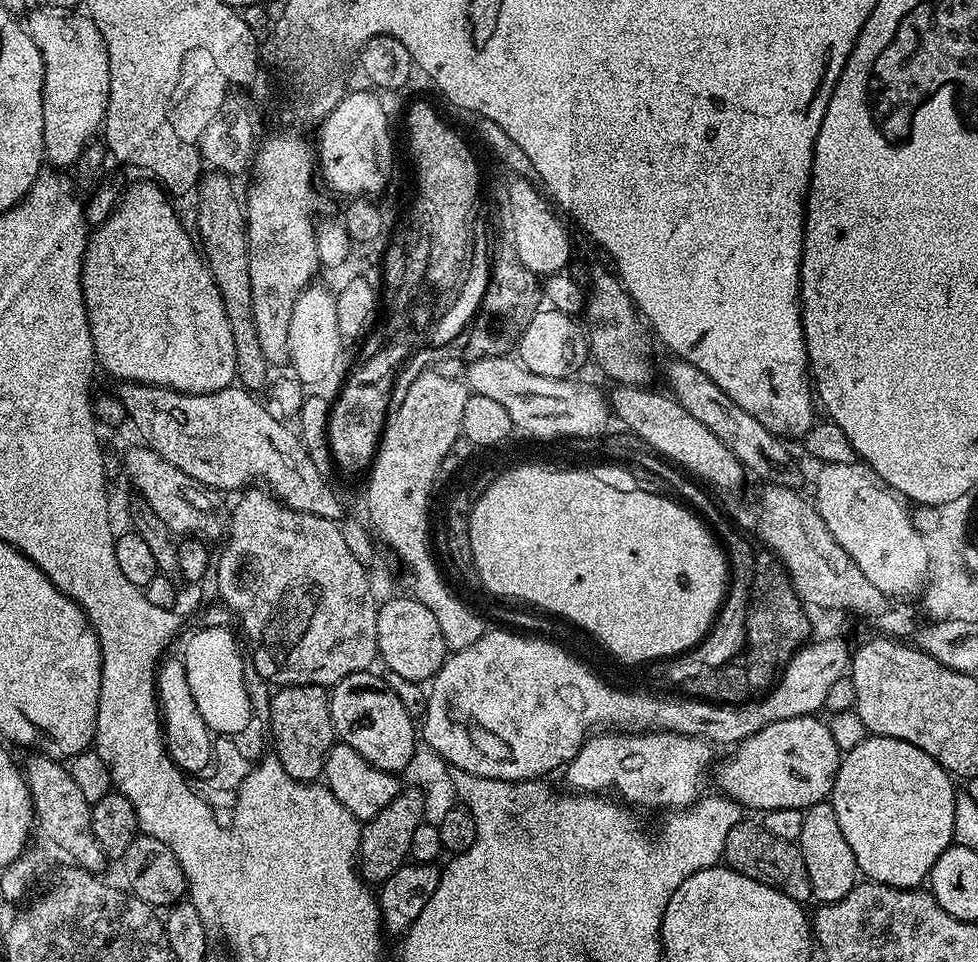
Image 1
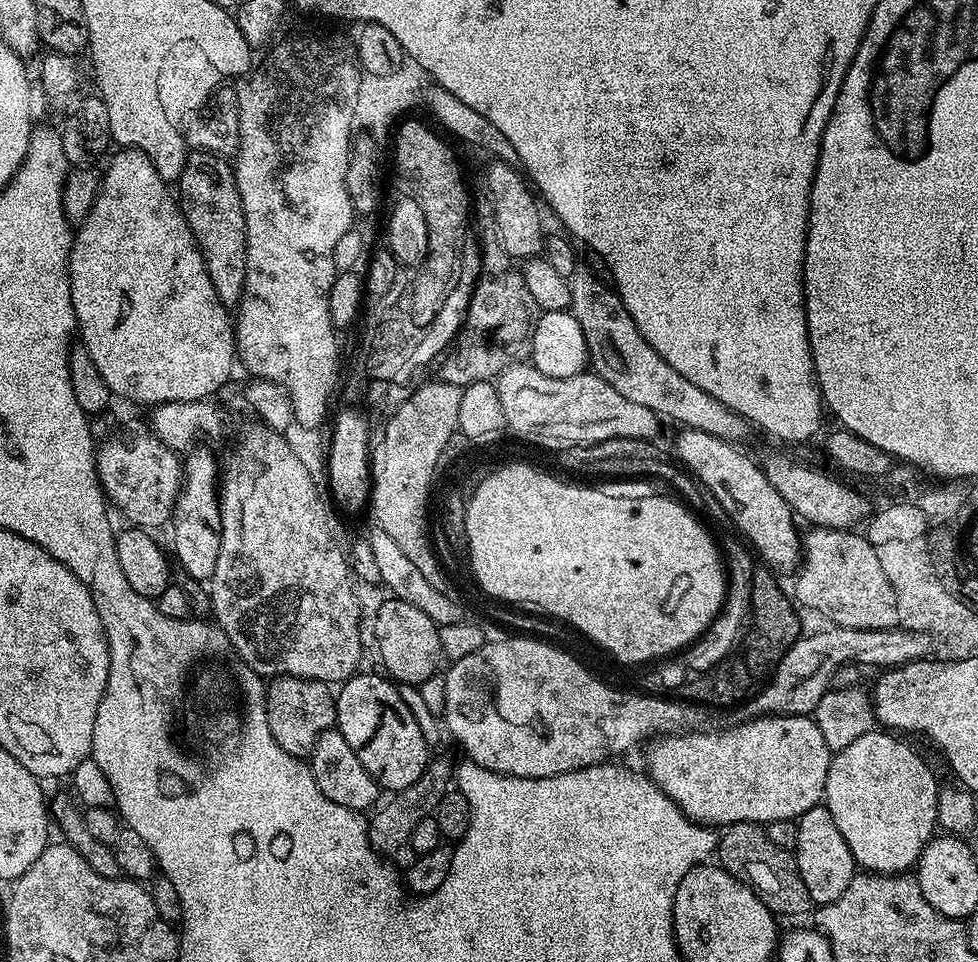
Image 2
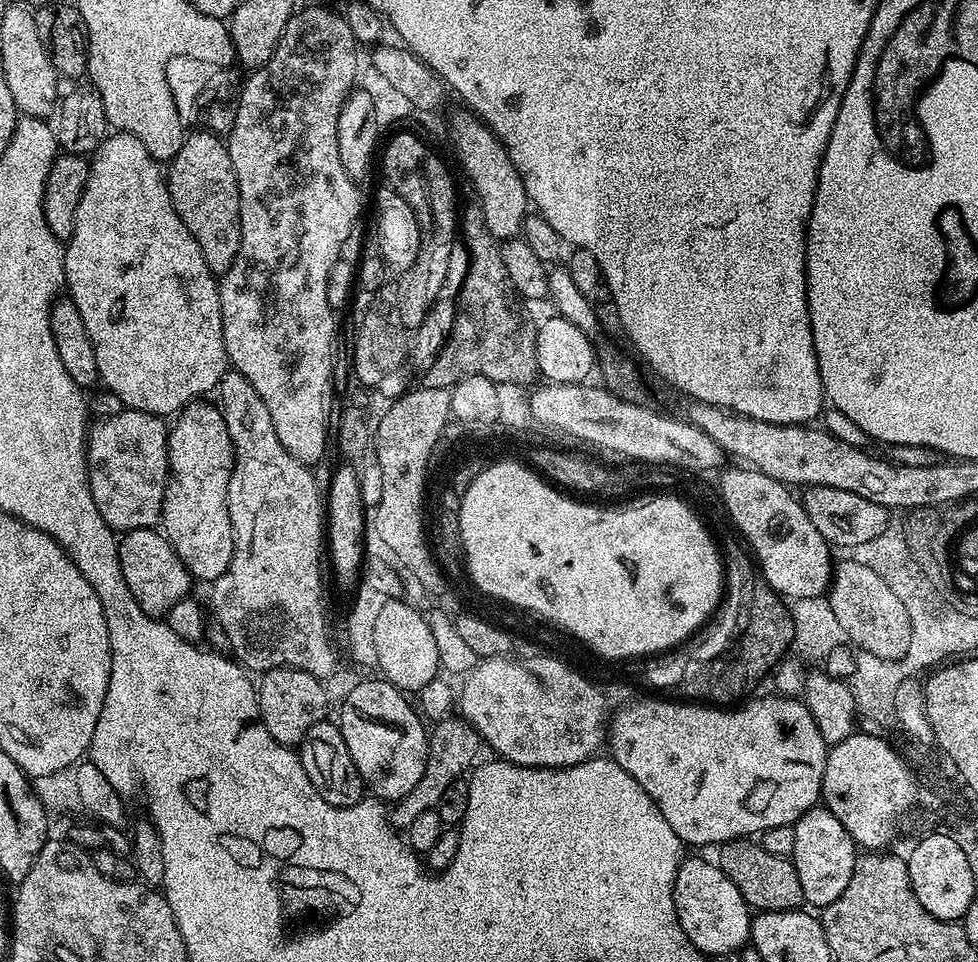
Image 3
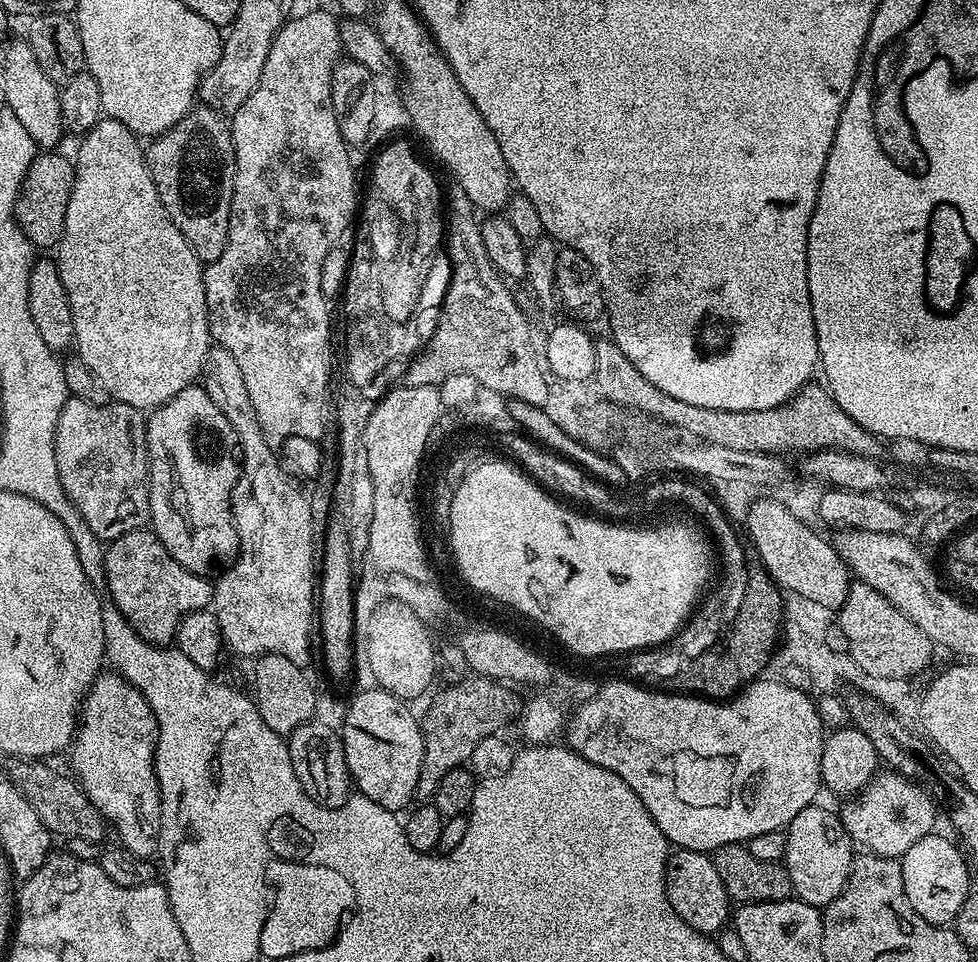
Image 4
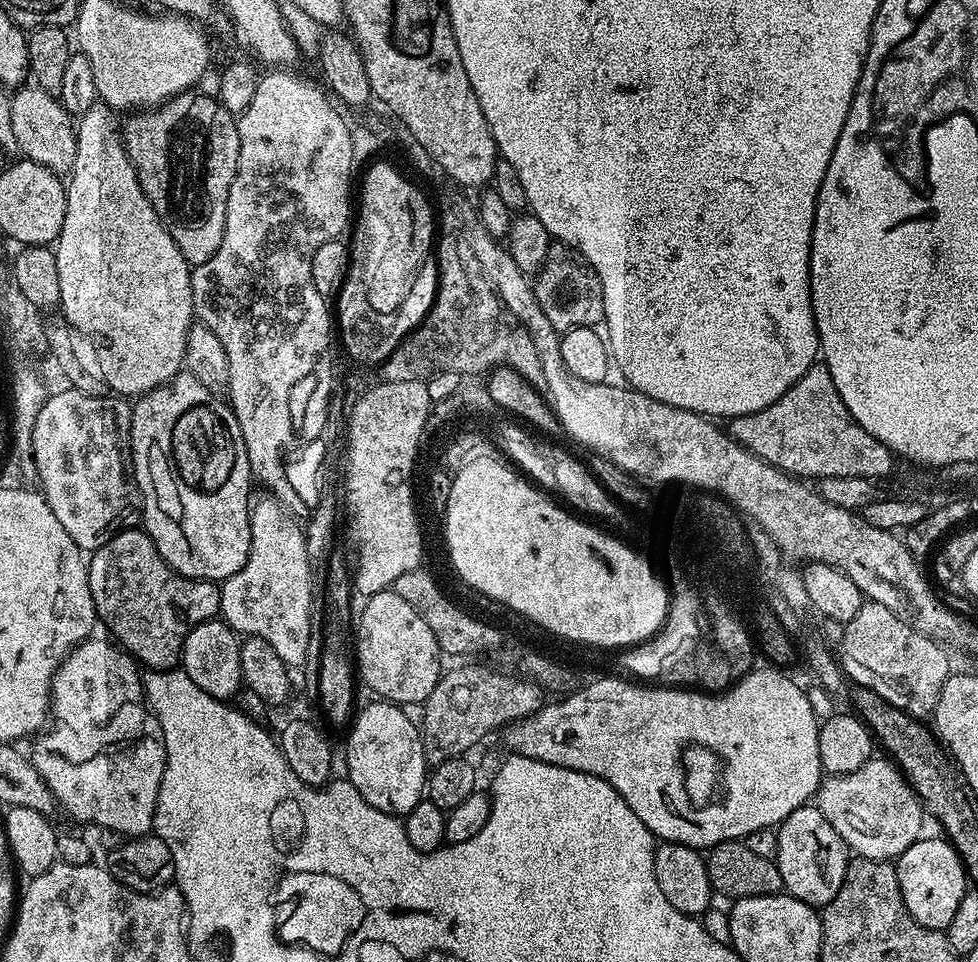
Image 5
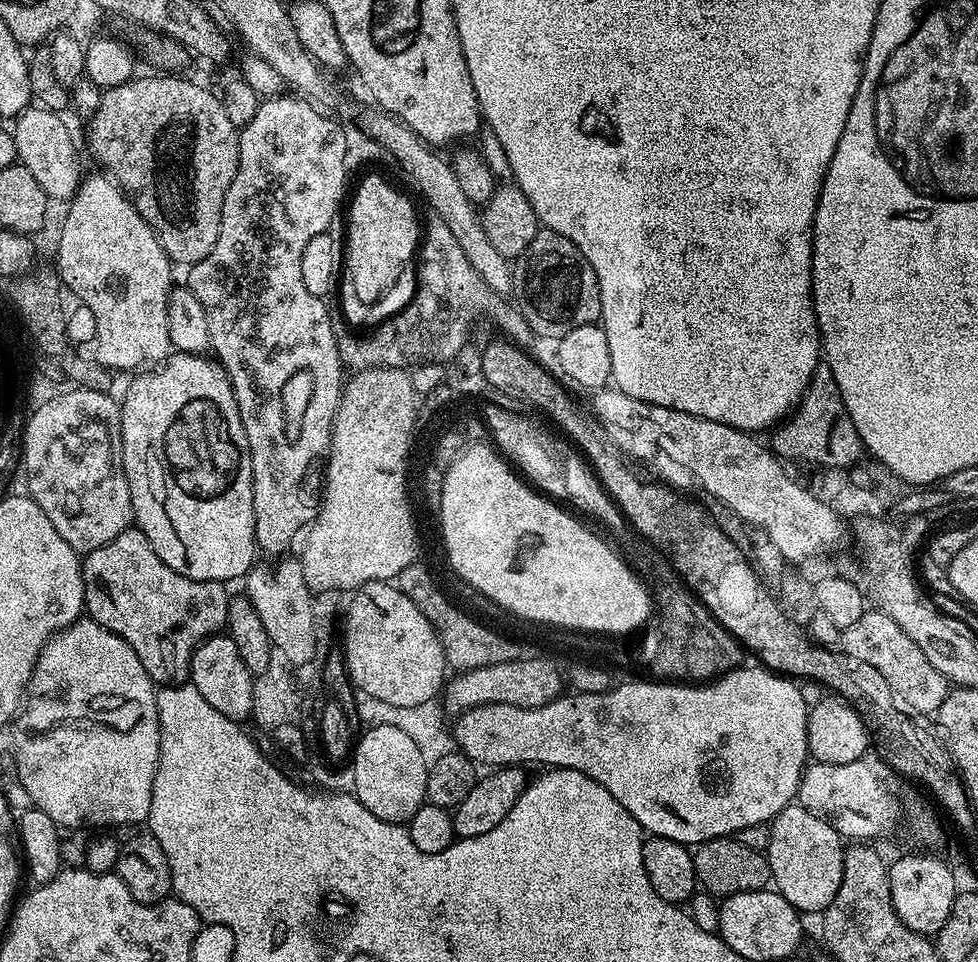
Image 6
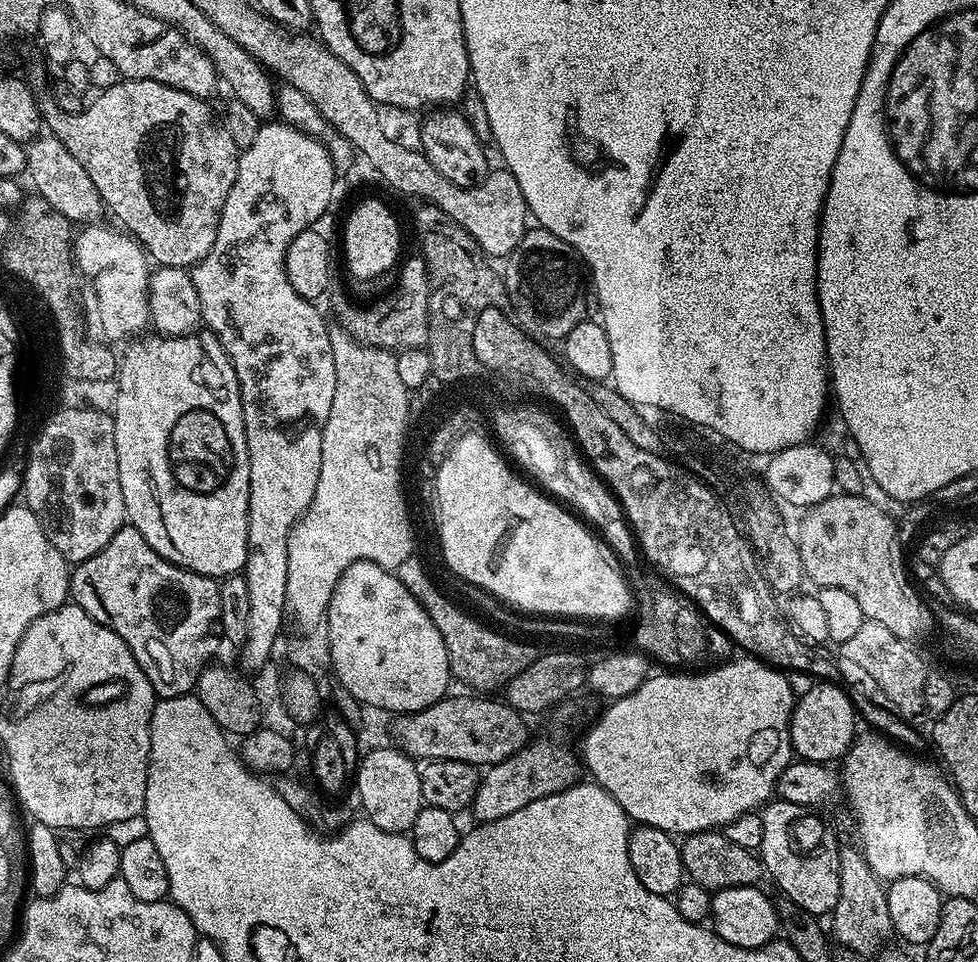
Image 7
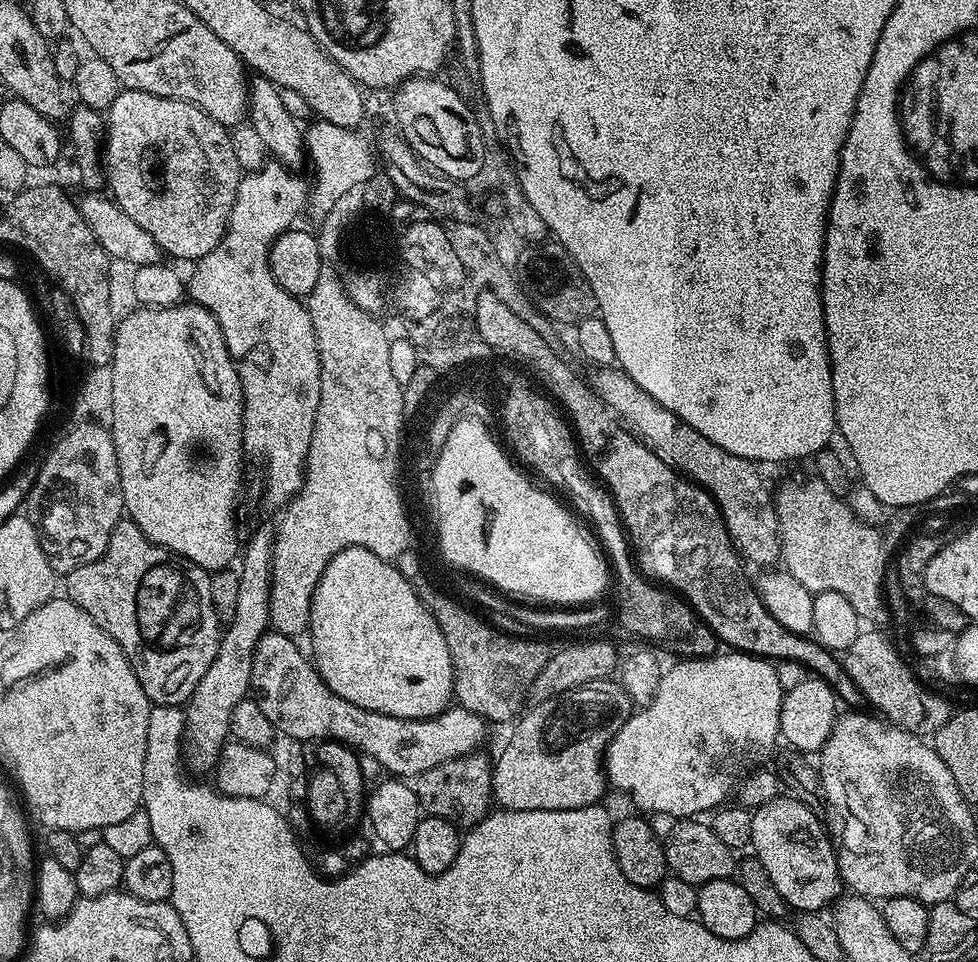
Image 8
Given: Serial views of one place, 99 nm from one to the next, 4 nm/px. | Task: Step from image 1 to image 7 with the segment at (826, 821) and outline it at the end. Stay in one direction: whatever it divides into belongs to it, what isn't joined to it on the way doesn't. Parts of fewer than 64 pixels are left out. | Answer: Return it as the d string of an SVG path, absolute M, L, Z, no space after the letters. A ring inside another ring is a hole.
M776 798L762 808L762 842L758 855L763 867L772 875L772 880L781 888L783 899L791 900L800 912L808 912L817 918L831 913L840 893L840 848L828 828L815 816L811 807Z

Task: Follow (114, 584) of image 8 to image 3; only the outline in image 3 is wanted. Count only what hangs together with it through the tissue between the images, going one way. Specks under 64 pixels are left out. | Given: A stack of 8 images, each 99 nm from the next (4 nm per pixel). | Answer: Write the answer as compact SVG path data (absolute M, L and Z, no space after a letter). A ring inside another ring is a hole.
M135 528L123 533L118 543L122 578L126 578L126 586L130 586L134 602L138 602L146 614L167 617L170 606L174 606L174 602L182 602L191 593L188 591L194 585L194 577L189 574L188 567L182 558L178 558L163 531L156 528Z

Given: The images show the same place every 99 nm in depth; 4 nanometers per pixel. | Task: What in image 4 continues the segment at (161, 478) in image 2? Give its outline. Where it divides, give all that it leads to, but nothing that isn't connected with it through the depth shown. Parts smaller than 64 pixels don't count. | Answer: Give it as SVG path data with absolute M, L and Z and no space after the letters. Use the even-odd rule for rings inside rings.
M75 398L64 403L64 409L58 418L56 437L52 443L58 462L58 478L62 478L62 486L86 526L90 526L90 530L101 542L117 540L122 534L144 528L149 523L150 490L145 423L145 413L134 406L115 402L92 404L88 400Z

